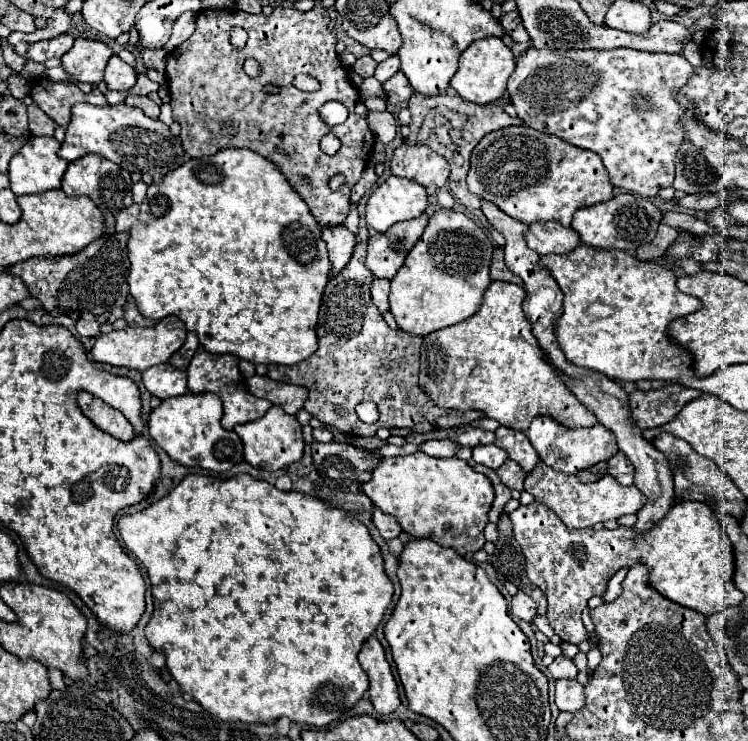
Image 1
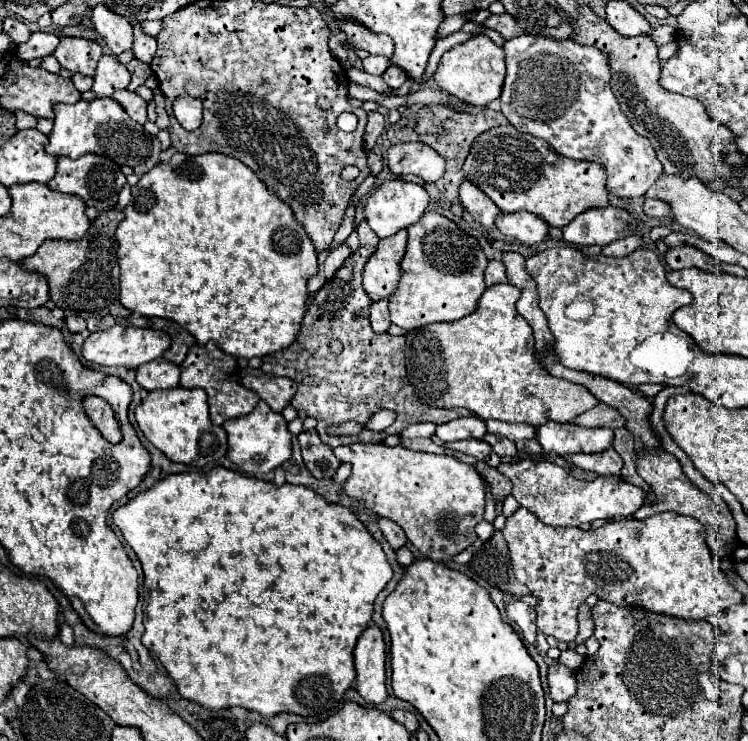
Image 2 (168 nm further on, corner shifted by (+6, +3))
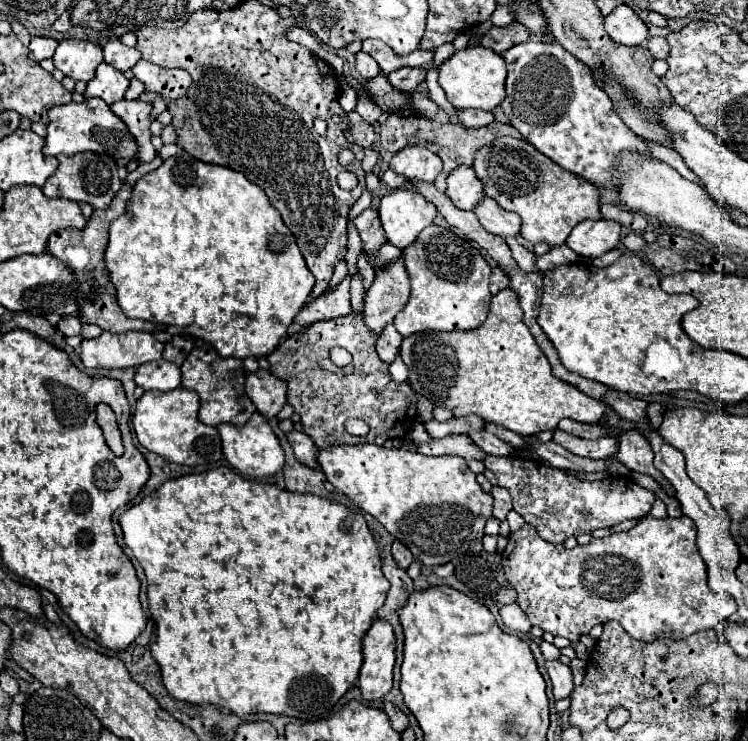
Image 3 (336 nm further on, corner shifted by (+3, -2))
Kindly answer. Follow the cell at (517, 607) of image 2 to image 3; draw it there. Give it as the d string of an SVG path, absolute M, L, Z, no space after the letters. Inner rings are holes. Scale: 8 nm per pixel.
M517 603L503 605L499 609L499 613L501 613L501 619L503 619L505 627L509 627L513 631L519 631L519 633L529 633L531 631L531 621Z

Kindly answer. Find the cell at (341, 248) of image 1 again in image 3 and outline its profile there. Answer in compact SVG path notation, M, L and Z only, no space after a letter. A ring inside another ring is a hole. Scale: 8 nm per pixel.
M345 277L337 287L327 289L319 297L311 299L307 307L301 309L301 313L295 317L301 325L311 325L313 321L319 321L321 317L341 317L351 311L349 301L349 283L351 279Z

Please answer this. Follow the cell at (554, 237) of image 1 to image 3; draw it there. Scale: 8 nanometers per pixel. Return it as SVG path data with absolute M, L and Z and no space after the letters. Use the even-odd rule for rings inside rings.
M485 197L481 205L477 205L475 213L489 233L495 233L503 239L521 237L521 217L517 213L501 209L493 199Z

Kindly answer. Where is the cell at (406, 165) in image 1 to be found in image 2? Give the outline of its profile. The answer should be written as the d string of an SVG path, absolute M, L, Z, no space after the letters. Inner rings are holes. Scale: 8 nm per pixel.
M422 142L390 146L388 168L396 176L418 176L424 182L436 182L444 174L444 158Z

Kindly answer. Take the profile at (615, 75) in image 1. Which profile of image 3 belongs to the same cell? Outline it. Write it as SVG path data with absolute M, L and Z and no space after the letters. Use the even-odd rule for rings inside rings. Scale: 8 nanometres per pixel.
M555 39L551 41L525 41L509 51L503 53L507 63L507 97L503 99L501 107L507 115L509 123L523 135L525 141L535 145L543 155L551 161L561 165L563 169L599 185L603 191L617 191L619 179L623 177L621 171L615 169L613 161L623 151L639 153L641 157L651 157L649 145L645 139L635 135L613 111L613 103L609 95L595 83L593 73L589 67L579 61L575 55L565 51Z

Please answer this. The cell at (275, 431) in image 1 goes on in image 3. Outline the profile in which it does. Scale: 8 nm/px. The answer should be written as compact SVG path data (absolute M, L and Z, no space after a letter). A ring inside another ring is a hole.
M253 413L253 417L237 427L231 423L221 423L217 427L221 441L223 441L223 455L225 459L245 477L251 479L261 479L261 477L273 477L275 473L279 473L285 465L285 453L283 447L279 443L279 437L273 433L271 425L267 423L267 419L263 417L263 413Z

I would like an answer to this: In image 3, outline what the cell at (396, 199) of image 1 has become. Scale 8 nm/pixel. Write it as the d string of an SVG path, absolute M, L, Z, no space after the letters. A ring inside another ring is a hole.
M395 189L381 199L377 213L387 241L405 249L427 225L433 223L437 209L419 191Z

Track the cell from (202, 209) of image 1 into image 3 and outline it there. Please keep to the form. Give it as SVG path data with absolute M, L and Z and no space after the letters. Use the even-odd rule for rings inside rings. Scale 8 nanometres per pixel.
M179 151L177 155L169 157L167 161L163 161L163 165L159 169L143 175L137 181L137 185L133 187L133 195L127 203L127 211L121 217L111 221L105 261L107 261L107 267L111 271L113 285L117 289L117 301L119 301L119 305L125 311L127 317L145 319L145 321L151 321L151 323L175 325L175 327L187 331L189 335L203 339L205 343L211 343L219 351L221 357L235 357L235 359L261 357L261 355L273 353L273 349L277 349L281 339L287 335L287 329L293 323L295 315L307 303L307 297L311 295L313 285L315 285L315 277L307 269L307 263L305 263L305 259L303 259L303 255L301 255L301 251L295 243L293 233L283 223L279 211L273 209L265 191L259 185L247 181L243 177L243 173L233 171L229 167L221 167L221 165L201 163L199 159L191 157L185 151Z

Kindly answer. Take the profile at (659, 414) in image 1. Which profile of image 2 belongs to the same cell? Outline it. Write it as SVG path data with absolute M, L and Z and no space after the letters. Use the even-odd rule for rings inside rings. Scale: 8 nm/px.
M602 402L598 406L594 406L592 410L584 412L582 416L574 418L574 422L584 428L612 428L612 430L616 430L616 428L624 426L622 416L614 408L610 408Z

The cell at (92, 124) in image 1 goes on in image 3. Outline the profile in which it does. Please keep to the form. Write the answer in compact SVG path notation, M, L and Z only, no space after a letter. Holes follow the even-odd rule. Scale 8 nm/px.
M89 99L85 103L67 103L63 107L49 109L49 125L45 137L45 155L79 155L79 153L105 153L115 161L137 161L137 141L129 133L127 125L111 113L109 105L101 99Z

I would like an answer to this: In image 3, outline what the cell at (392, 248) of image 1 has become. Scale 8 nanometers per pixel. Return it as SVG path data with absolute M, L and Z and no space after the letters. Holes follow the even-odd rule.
M403 257L375 269L375 279L365 293L365 325L373 333L381 333L387 323L405 307L409 299L409 275Z

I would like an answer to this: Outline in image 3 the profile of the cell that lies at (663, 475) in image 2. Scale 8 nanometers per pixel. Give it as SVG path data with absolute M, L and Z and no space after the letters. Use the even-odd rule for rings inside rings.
M631 429L631 431L627 431L625 435L619 437L617 459L623 465L627 465L631 471L637 471L637 473L643 473L643 475L651 475L669 497L675 497L673 485L653 465L653 449L651 449L649 441L641 433L637 433L637 429Z

